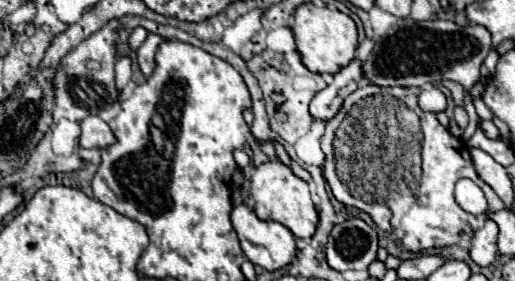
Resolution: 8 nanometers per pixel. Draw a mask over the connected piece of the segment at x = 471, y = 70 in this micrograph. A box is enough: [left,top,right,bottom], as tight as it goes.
[361,19,491,101]

